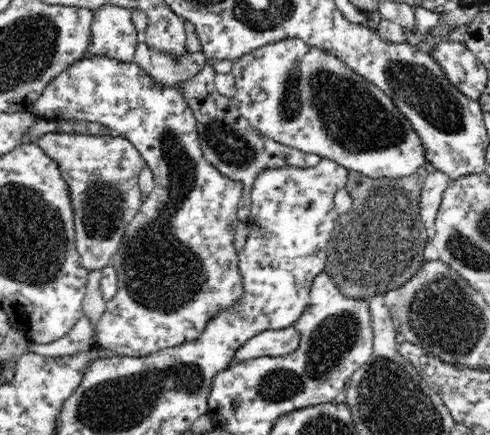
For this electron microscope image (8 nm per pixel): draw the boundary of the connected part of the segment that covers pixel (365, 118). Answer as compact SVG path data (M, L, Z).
M290 37L254 49L248 54L237 58L233 61L233 67L230 73L235 78L237 91L233 100L239 105L240 114L252 127L258 129L262 135L276 142L284 143L286 146L308 154L318 154L322 158L334 160L336 163L346 167L349 171L360 173L373 179L384 177L393 179L404 178L416 172L420 166L426 166L426 149L424 149L424 143L422 143L418 132L416 132L412 124L407 120L406 115L403 115L398 110L394 101L384 91L380 90L380 88L372 84L369 80L362 78L346 63L343 63L337 56L330 54L328 51L314 48L299 38Z

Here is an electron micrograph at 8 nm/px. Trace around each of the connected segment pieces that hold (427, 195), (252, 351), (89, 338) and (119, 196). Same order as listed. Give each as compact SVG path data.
M427 166L428 174L425 176L423 187L420 192L420 219L422 226L426 227L428 233L432 234L435 230L436 214L442 202L444 191L448 188L450 180L446 173Z
M293 326L282 330L260 332L238 348L233 365L262 356L276 357L292 354L299 348L300 342L301 337Z
M84 315L68 334L51 344L29 343L28 351L44 357L75 356L80 352L90 351L95 338L95 328L90 319Z
M50 132L36 143L58 162L68 185L74 213L77 251L86 270L101 270L111 264L126 227L143 203L138 177L145 160L127 139L113 134L88 136L70 132Z

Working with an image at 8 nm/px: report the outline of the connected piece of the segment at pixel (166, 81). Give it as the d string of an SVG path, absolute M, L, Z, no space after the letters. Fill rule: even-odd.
M138 40L134 61L146 71L148 76L151 76L153 84L158 88L176 85L184 79L189 79L207 65L206 55L202 53L202 50L178 56L174 60L165 52L150 48L144 40Z

